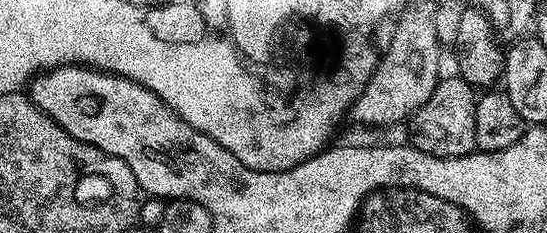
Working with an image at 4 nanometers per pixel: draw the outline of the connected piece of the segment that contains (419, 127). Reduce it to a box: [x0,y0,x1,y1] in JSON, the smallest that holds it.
[407,75,477,157]

